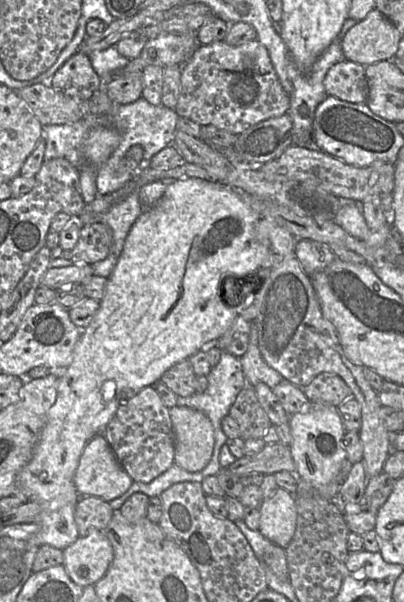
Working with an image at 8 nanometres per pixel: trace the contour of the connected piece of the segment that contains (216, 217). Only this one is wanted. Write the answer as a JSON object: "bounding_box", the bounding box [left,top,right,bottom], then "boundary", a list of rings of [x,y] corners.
{"bounding_box":[18,178,267,551],"boundary":[[[189,178],[189,179],[179,179],[179,180],[176,180],[176,181],[174,181],[172,184],[170,184],[166,188],[166,190],[165,190],[164,194],[162,195],[162,197],[151,208],[148,208],[148,209],[143,211],[143,213],[136,220],[136,222],[132,226],[131,230],[129,231],[126,239],[125,239],[122,252],[121,252],[121,254],[120,254],[120,256],[118,258],[118,261],[117,261],[117,263],[116,263],[112,273],[108,277],[107,286],[105,288],[104,296],[103,296],[103,298],[100,301],[99,309],[96,312],[96,314],[94,315],[94,317],[93,317],[91,323],[89,324],[89,326],[85,327],[85,328],[80,328],[81,329],[81,336],[80,336],[79,340],[77,341],[77,343],[76,343],[76,345],[74,347],[72,362],[67,367],[66,370],[62,370],[63,375],[59,378],[59,384],[58,384],[58,389],[57,389],[57,399],[56,399],[56,402],[54,403],[54,405],[48,411],[47,421],[46,421],[46,424],[45,424],[45,426],[43,427],[43,429],[41,431],[39,440],[38,440],[38,442],[36,444],[36,447],[34,449],[34,452],[33,452],[33,456],[30,459],[30,461],[22,468],[22,470],[20,471],[20,473],[18,475],[18,485],[19,485],[19,488],[26,495],[26,497],[28,498],[28,501],[34,501],[34,502],[38,503],[40,505],[40,507],[41,507],[41,512],[38,515],[37,520],[34,521],[34,522],[37,522],[40,525],[40,530],[39,530],[39,532],[36,535],[36,545],[37,546],[50,545],[52,547],[55,547],[55,548],[60,549],[60,550],[63,551],[66,547],[68,547],[69,545],[74,543],[79,538],[79,534],[78,534],[78,531],[77,531],[77,526],[76,526],[75,519],[74,519],[75,508],[76,508],[76,505],[77,505],[78,501],[80,500],[79,493],[78,493],[78,491],[77,491],[77,489],[76,489],[76,487],[74,485],[75,471],[76,471],[76,469],[78,467],[81,454],[82,454],[85,446],[87,445],[87,443],[94,436],[103,433],[104,428],[109,423],[109,421],[113,418],[113,416],[114,416],[115,412],[117,411],[117,409],[119,408],[119,406],[124,404],[124,403],[126,403],[130,398],[132,398],[133,396],[138,394],[143,388],[145,388],[147,386],[153,386],[156,382],[161,380],[162,375],[168,369],[170,369],[173,365],[179,363],[182,360],[188,360],[188,358],[190,356],[192,356],[193,354],[195,354],[199,350],[205,350],[206,351],[211,346],[216,345],[217,340],[231,327],[231,325],[234,322],[235,318],[238,316],[238,314],[236,312],[236,308],[233,308],[232,306],[227,305],[225,303],[225,293],[226,293],[226,295],[228,295],[230,293],[230,291],[232,291],[231,285],[236,285],[239,282],[243,282],[245,280],[244,278],[246,278],[247,276],[253,274],[253,268],[255,267],[255,265],[261,265],[262,262],[266,259],[267,250],[265,249],[265,247],[255,237],[255,225],[256,225],[256,223],[257,223],[257,221],[259,220],[260,217],[258,215],[256,215],[252,211],[252,209],[242,199],[242,197],[239,195],[239,193],[236,191],[236,189],[241,189],[241,188],[228,187],[227,185],[223,185],[223,184],[207,181],[207,180],[204,180],[204,179],[201,179],[201,178]]]}

